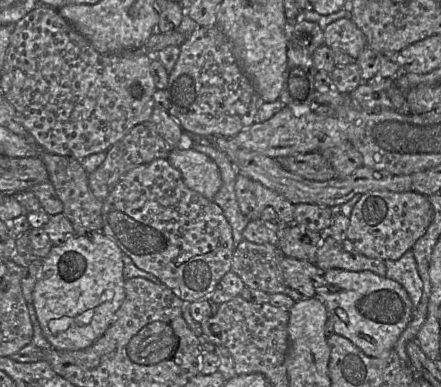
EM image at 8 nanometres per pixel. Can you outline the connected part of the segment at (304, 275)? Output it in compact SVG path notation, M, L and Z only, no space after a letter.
M284 256L280 269L287 286L298 291L304 298L316 297L315 280L323 273L316 264Z

